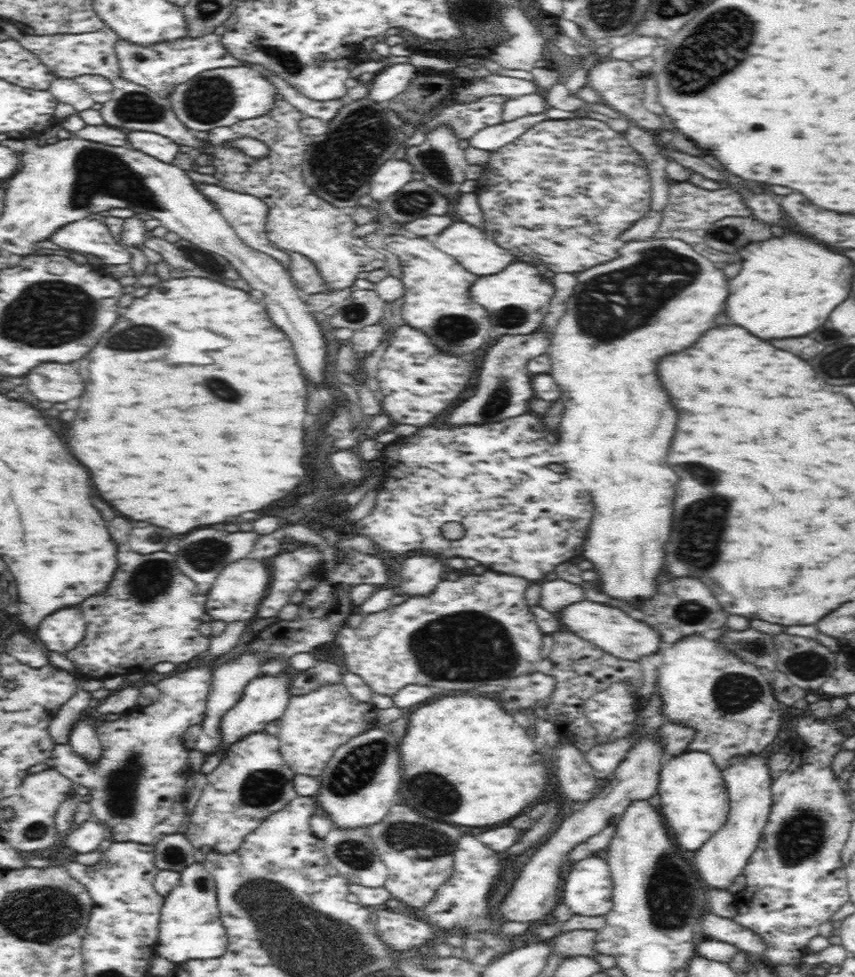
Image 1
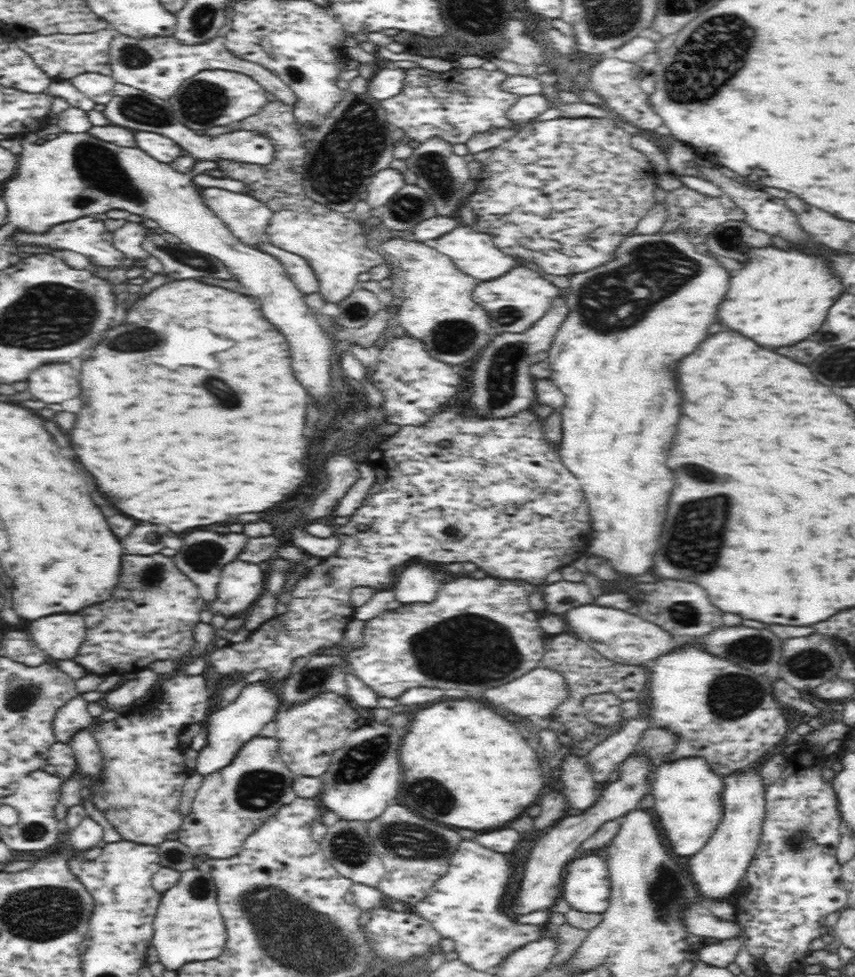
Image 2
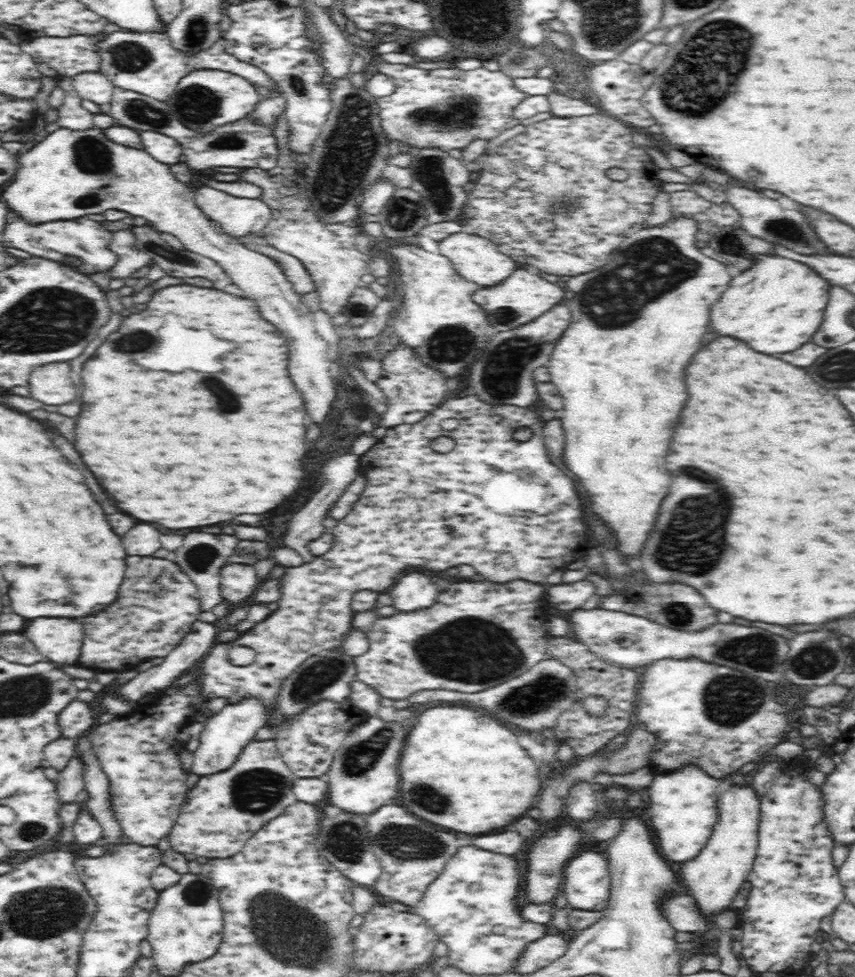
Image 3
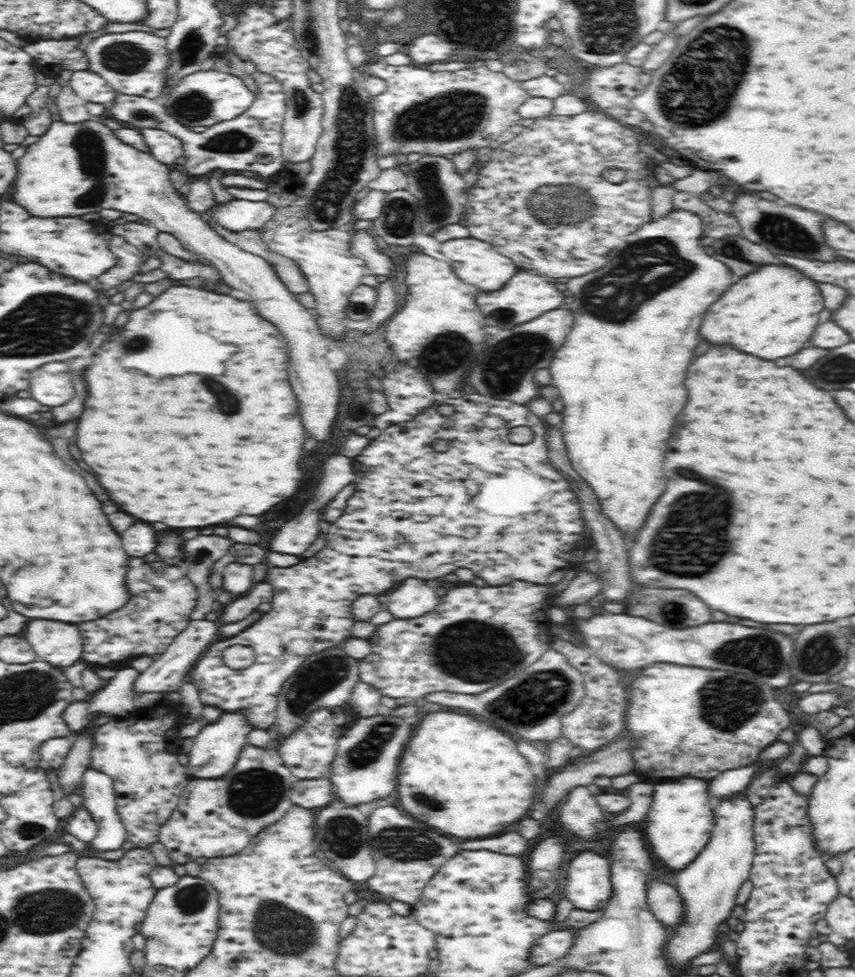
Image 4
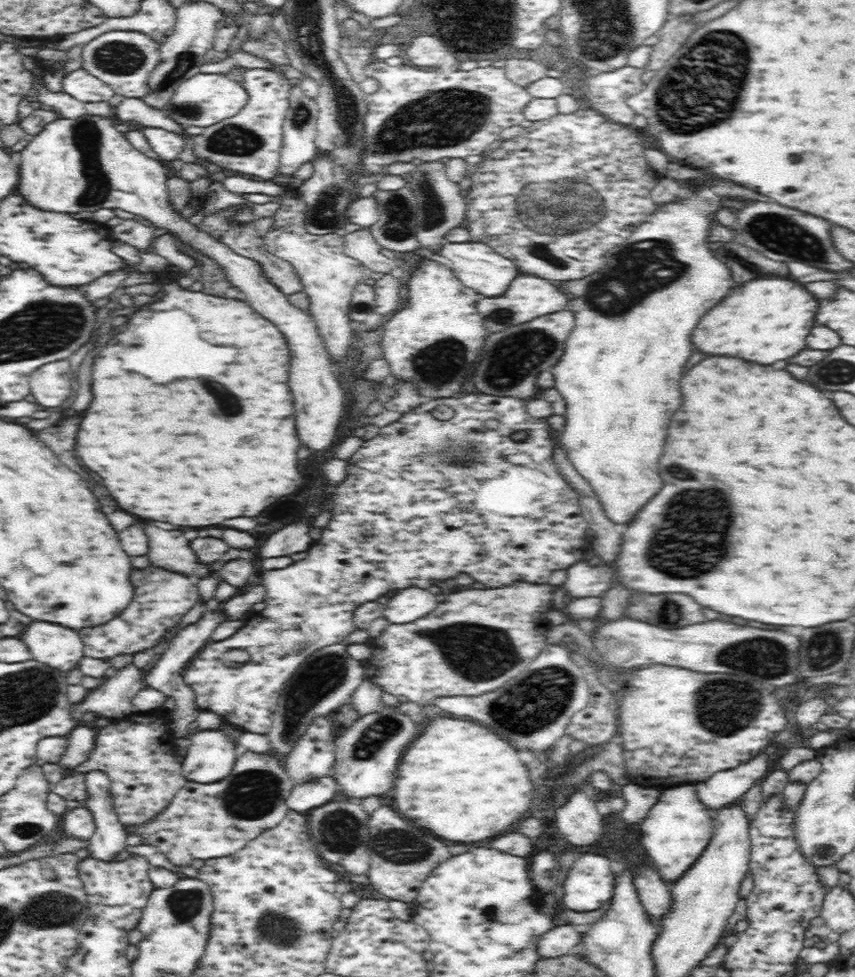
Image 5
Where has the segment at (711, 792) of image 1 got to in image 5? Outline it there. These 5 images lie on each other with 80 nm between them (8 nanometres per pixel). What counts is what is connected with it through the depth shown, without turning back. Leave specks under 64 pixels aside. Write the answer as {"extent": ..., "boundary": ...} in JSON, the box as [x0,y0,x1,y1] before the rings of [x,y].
{"extent":[640,786,714,886],"boundary":[[[684,786],[666,790],[660,802],[640,822],[640,844],[662,882],[671,886],[691,870],[714,834],[713,818],[710,810],[694,796],[692,786]]]}

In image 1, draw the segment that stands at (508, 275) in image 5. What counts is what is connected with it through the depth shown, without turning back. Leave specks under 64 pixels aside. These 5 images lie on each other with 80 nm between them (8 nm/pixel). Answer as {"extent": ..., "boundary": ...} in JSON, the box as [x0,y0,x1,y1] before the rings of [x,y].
{"extent":[427,218,514,277],"boundary":[[[457,218],[454,224],[450,228],[446,228],[442,234],[429,236],[427,239],[432,242],[434,248],[453,256],[464,270],[478,277],[500,274],[500,272],[514,262],[512,253],[506,252],[496,245],[496,242],[492,240],[491,236],[488,236],[488,233],[482,232],[480,228],[462,222]]]}

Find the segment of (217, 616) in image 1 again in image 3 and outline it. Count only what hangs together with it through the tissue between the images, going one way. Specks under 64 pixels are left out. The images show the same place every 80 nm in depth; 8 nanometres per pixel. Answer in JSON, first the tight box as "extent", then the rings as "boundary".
{"extent":[220,564,258,604],"boundary":[[[230,564],[220,570],[222,596],[234,604],[244,602],[258,586],[254,568],[248,564]]]}

